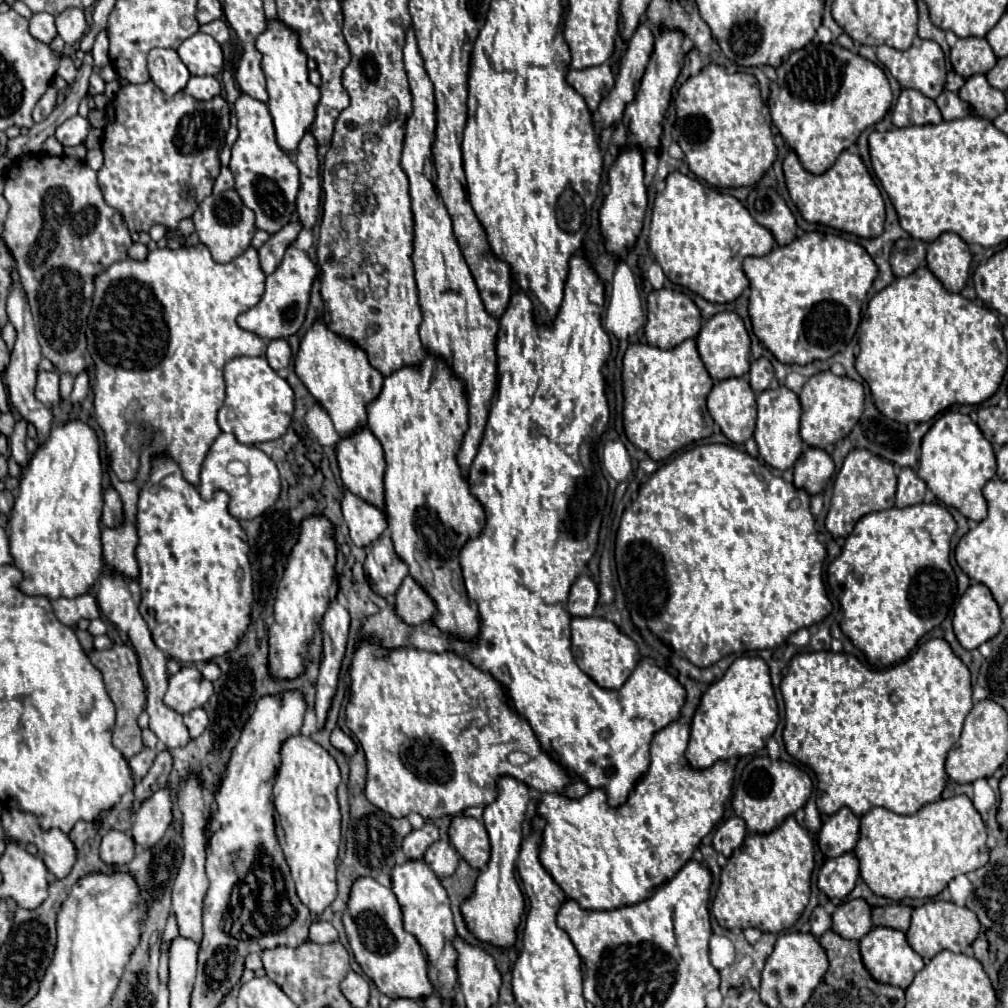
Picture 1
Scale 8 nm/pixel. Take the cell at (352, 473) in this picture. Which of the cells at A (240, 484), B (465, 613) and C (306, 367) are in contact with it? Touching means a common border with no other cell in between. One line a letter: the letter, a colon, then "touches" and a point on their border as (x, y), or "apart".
A: apart
B: touches (385, 465)
C: touches (354, 433)

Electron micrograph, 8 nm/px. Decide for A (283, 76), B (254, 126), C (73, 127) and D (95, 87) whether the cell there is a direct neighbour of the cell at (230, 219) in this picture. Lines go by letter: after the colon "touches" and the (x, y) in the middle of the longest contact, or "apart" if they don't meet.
A: apart
B: touches (246, 206)
C: apart
D: apart

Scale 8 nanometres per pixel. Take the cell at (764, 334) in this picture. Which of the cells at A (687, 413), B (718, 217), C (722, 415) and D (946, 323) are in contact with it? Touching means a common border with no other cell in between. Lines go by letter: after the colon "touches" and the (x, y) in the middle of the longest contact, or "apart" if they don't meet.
A: apart
B: touches (752, 255)
C: apart
D: touches (857, 328)

